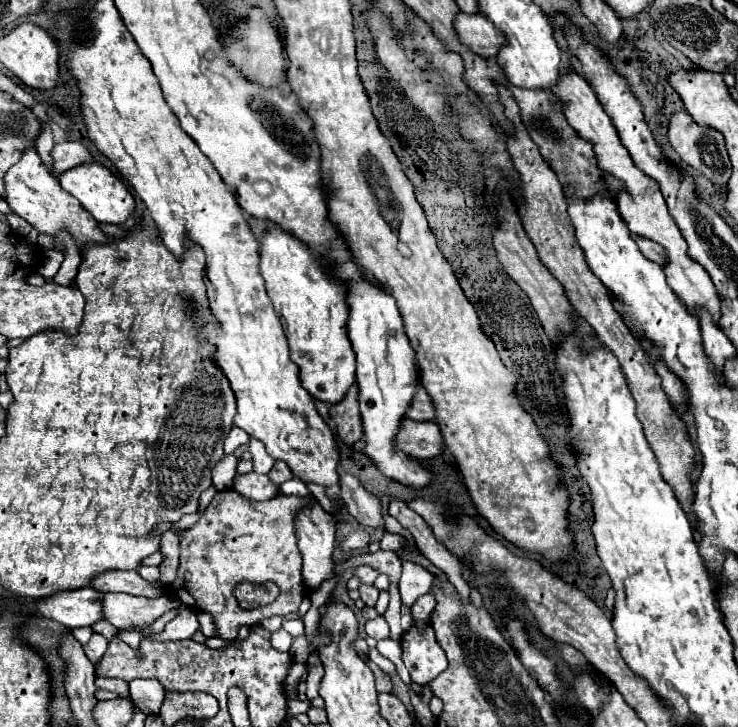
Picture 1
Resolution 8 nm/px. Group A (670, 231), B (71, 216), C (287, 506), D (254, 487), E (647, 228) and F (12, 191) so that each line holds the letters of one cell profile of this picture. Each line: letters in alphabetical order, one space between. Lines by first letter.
A E
B F
C
D

